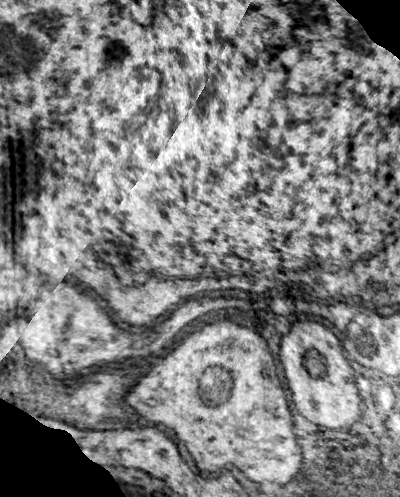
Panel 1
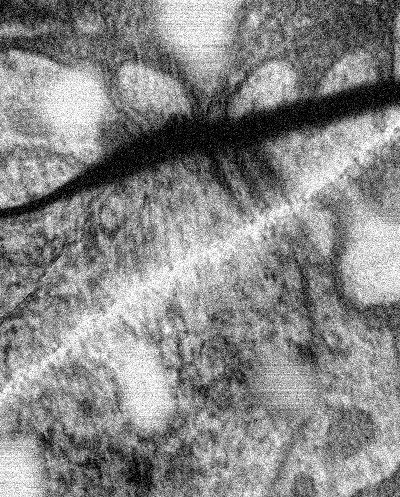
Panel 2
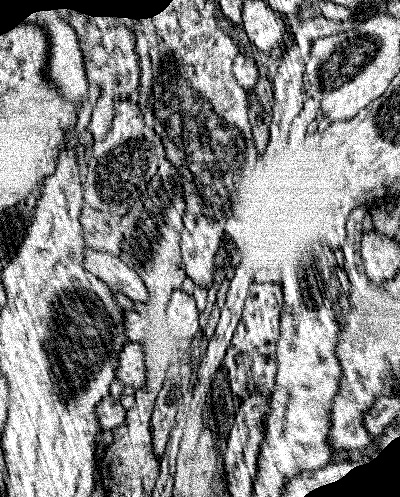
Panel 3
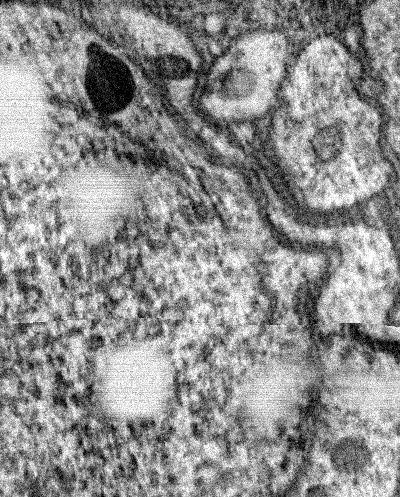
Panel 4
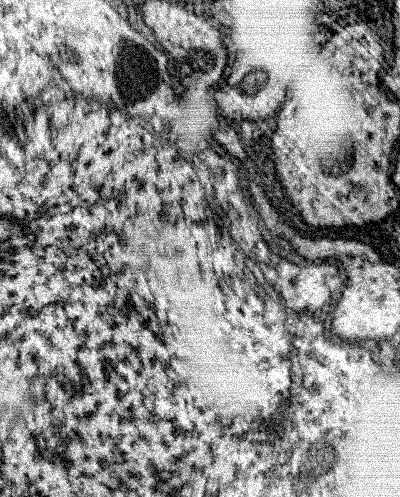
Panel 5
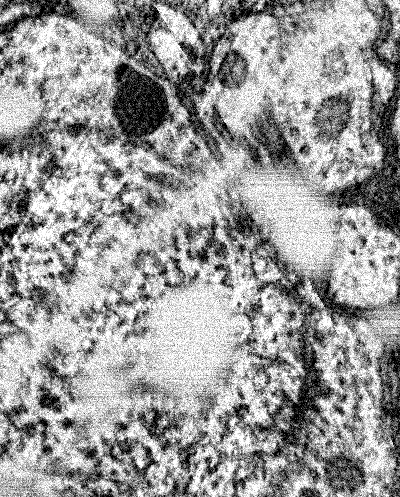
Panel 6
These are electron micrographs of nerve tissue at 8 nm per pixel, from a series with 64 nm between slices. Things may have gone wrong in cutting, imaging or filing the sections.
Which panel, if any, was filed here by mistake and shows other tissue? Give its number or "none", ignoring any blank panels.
3

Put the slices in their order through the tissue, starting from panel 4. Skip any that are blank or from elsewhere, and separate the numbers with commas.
4, 6, 5, 2, 1

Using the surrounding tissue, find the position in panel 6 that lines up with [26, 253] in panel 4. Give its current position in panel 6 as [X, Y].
[42, 274]

